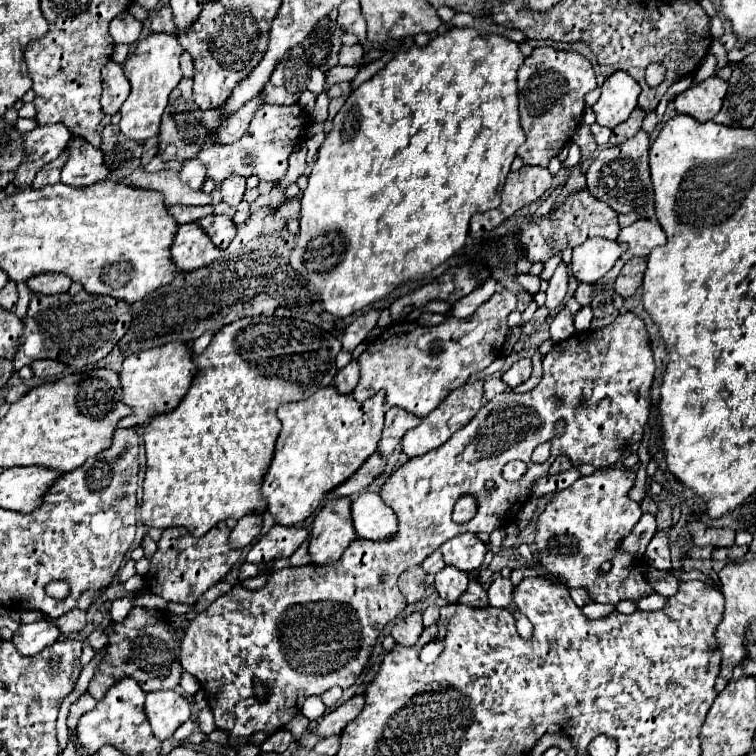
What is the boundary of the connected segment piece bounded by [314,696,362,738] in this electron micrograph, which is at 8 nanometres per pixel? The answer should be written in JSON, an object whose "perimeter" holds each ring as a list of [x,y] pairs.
{"perimeter":[[[362,696],[350,698],[348,702],[344,702],[344,704],[338,706],[336,710],[328,712],[328,714],[320,720],[320,724],[314,728],[314,734],[318,734],[320,738],[338,736],[338,734],[344,730],[344,726],[346,726],[352,718],[358,716],[360,708],[362,708]]]}

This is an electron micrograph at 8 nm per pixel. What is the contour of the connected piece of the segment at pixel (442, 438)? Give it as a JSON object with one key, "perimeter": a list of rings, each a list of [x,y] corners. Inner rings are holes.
{"perimeter":[[[476,380],[474,384],[464,384],[462,388],[456,388],[454,392],[450,392],[446,400],[434,412],[422,418],[422,422],[416,428],[406,432],[406,436],[402,438],[402,450],[412,458],[412,456],[420,456],[442,446],[456,430],[466,426],[474,418],[474,414],[482,408],[482,394],[484,394],[482,384],[484,384],[482,380]]]}

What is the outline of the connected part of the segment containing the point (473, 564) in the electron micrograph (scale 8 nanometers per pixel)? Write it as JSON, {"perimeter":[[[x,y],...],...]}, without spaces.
{"perimeter":[[[458,534],[450,540],[446,540],[440,546],[446,564],[464,570],[464,572],[472,572],[476,570],[486,554],[486,546],[484,542],[476,536],[476,534]]]}

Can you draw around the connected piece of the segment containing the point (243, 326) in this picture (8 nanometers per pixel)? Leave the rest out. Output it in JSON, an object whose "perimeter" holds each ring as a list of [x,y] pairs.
{"perimeter":[[[254,316],[240,318],[218,330],[210,346],[199,356],[192,356],[198,372],[186,396],[174,410],[154,416],[144,430],[146,478],[142,522],[162,530],[184,526],[192,536],[204,536],[220,520],[240,520],[250,512],[262,512],[266,500],[260,494],[260,484],[280,432],[276,408],[286,402],[304,400],[316,390],[330,386],[336,376],[338,352],[338,338],[304,320]]]}

